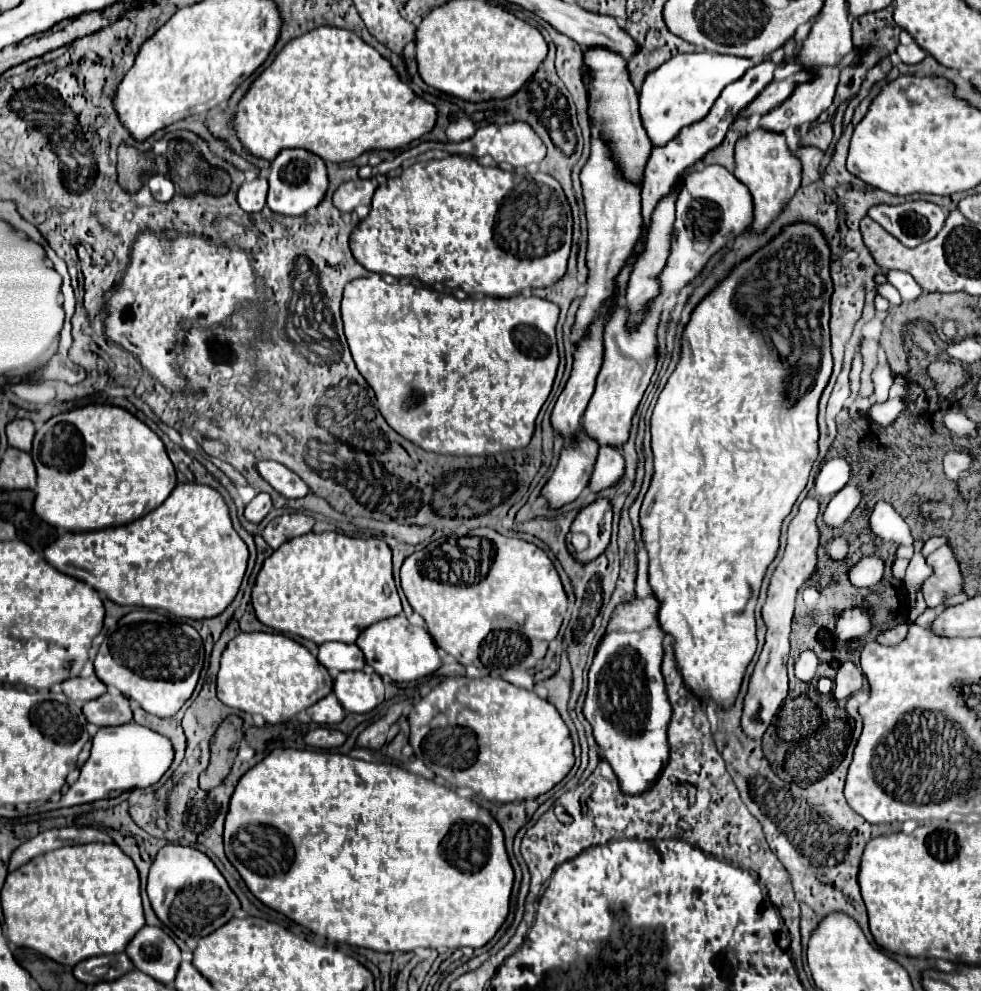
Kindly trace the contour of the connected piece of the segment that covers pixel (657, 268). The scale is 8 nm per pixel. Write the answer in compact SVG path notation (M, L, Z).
M675 190L673 194L669 194L667 198L663 198L657 206L657 210L653 212L653 224L649 228L649 238L647 238L647 248L645 252L639 256L639 260L635 262L635 268L631 272L631 278L629 278L629 286L627 286L627 294L625 294L625 304L631 312L631 318L629 318L629 324L631 326L637 326L645 314L645 304L655 298L659 294L659 282L657 282L657 276L659 272L663 270L665 266L665 260L669 256L669 242L671 242L671 234L673 234L673 222L675 222L675 200L677 200L677 192Z

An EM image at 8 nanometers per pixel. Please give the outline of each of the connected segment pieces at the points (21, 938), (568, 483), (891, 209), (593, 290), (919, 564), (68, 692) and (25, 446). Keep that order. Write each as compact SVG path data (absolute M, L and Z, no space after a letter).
M115 843L65 846L29 860L7 876L1 892L1 902L5 916L5 934L13 944L33 948L47 958L67 966L75 966L77 962L91 956L123 952L131 938L145 926L139 896L139 872L133 866L133 860Z
M581 430L581 438L577 438L573 446L563 446L559 464L541 490L551 508L561 508L563 504L575 500L589 486L589 474L593 474L597 450L597 442L593 442L585 430Z
M915 200L899 206L873 206L869 210L869 218L887 228L905 246L913 248L937 236L947 218L947 212L933 202Z
M591 128L591 156L581 170L581 186L585 196L585 210L589 220L589 246L587 246L587 266L589 266L589 282L583 292L583 304L577 312L573 324L573 344L585 336L589 322L595 318L603 300L613 294L615 276L621 266L629 258L639 234L641 234L641 186L635 182L625 182L625 178L617 178L617 166L613 166L613 158L609 158L609 146L605 146L605 138L601 138L601 130Z
M915 540L913 542L913 548L915 548L915 554L909 562L909 568L907 568L907 574L905 574L905 582L911 584L911 598L915 598L915 590L921 582L925 582L931 574L933 574L933 568L925 562L923 554L921 554L921 548L923 548L923 540Z
M77 676L77 678L65 680L61 688L69 700L83 700L83 702L99 698L107 692L107 686L97 676L89 676L89 678Z
M15 418L13 422L7 424L7 440L9 446L17 448L17 450L25 450L31 452L31 442L35 436L35 428L31 420L19 420Z

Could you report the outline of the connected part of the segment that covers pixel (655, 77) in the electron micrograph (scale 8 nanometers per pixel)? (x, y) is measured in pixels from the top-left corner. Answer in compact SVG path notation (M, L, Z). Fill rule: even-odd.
M695 52L695 54L681 54L665 64L661 64L655 72L651 72L643 88L639 92L639 112L647 136L651 138L653 146L663 146L673 140L683 126L689 126L701 120L719 98L721 90L741 78L745 70L755 66L751 58L737 58L737 56L721 56L711 52Z

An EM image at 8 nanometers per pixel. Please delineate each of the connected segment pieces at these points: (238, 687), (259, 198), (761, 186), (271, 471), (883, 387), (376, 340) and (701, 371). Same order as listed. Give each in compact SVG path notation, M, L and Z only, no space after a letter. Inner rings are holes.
M251 632L235 636L223 656L217 674L217 698L237 710L263 714L266 724L287 722L297 712L313 706L333 692L333 678L307 648L281 634Z
M261 176L251 182L245 182L237 194L239 206L249 214L261 212L265 208L265 198L267 198L267 180Z
M755 130L747 138L741 138L735 148L735 176L749 188L755 204L755 222L753 232L763 234L787 208L789 200L795 196L801 186L801 164L787 150L785 136L773 134L767 130Z
M257 462L257 472L261 474L263 480L267 480L281 496L285 498L303 498L307 496L311 490L309 486L287 466L279 464L279 462Z
M883 364L883 366L873 374L873 382L875 382L875 394L873 394L873 398L875 398L877 402L885 402L885 400L887 400L887 390L889 390L889 386L891 386L891 380L893 380L893 376L891 376L891 370L889 370L887 364Z
M373 274L369 278L357 278L345 286L343 300L341 300L341 318L343 318L343 330L345 338L351 350L351 356L357 364L357 370L361 376L367 380L367 384L375 390L377 402L379 402L379 412L387 420L387 424L399 432L403 438L415 442L419 448L435 454L451 454L451 456L493 456L501 452L511 452L525 448L531 442L533 430L535 430L535 418L545 404L557 364L559 364L559 354L557 354L557 340L555 340L555 326L559 320L559 306L543 300L531 294L531 289L522 290L517 296L511 298L495 298L485 295L469 295L465 300L457 300L449 294L439 294L429 288L419 288L413 284L387 284L379 274Z
M797 224L785 228L785 232L777 236L769 246L753 254L749 260L741 262L733 270L733 274L725 278L707 298L703 298L701 304L695 308L695 312L691 314L691 320L683 332L681 360L675 372L671 374L671 378L667 380L663 392L659 394L659 400L651 416L651 450L653 450L655 472L639 512L639 522L643 530L641 538L649 554L649 586L653 590L655 600L659 602L661 630L671 634L675 640L673 648L675 648L677 672L681 674L685 686L691 690L693 696L713 702L717 710L725 710L725 706L733 706L741 690L745 670L753 660L757 640L755 640L755 602L751 596L755 590L761 588L765 572L777 556L781 524L789 516L797 496L805 488L811 466L817 458L817 438L819 438L817 404L833 368L833 358L829 350L829 298L833 292L833 284L829 278L829 254L831 254L829 246L823 234L815 226ZM789 322L799 322L799 344L795 336L793 338L789 336L791 350L787 356L785 354L779 356L771 340L767 340L765 336L783 336L785 332L789 334Z

